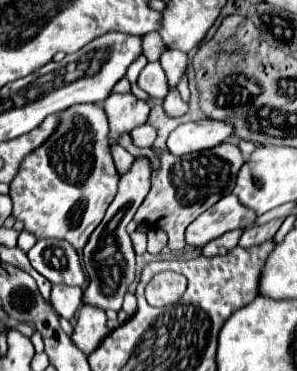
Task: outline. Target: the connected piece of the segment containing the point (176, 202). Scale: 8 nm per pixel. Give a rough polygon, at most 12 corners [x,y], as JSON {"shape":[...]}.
{"shape":[[234,142],[160,170],[136,212],[186,246],[188,224],[232,192],[244,158]]}

